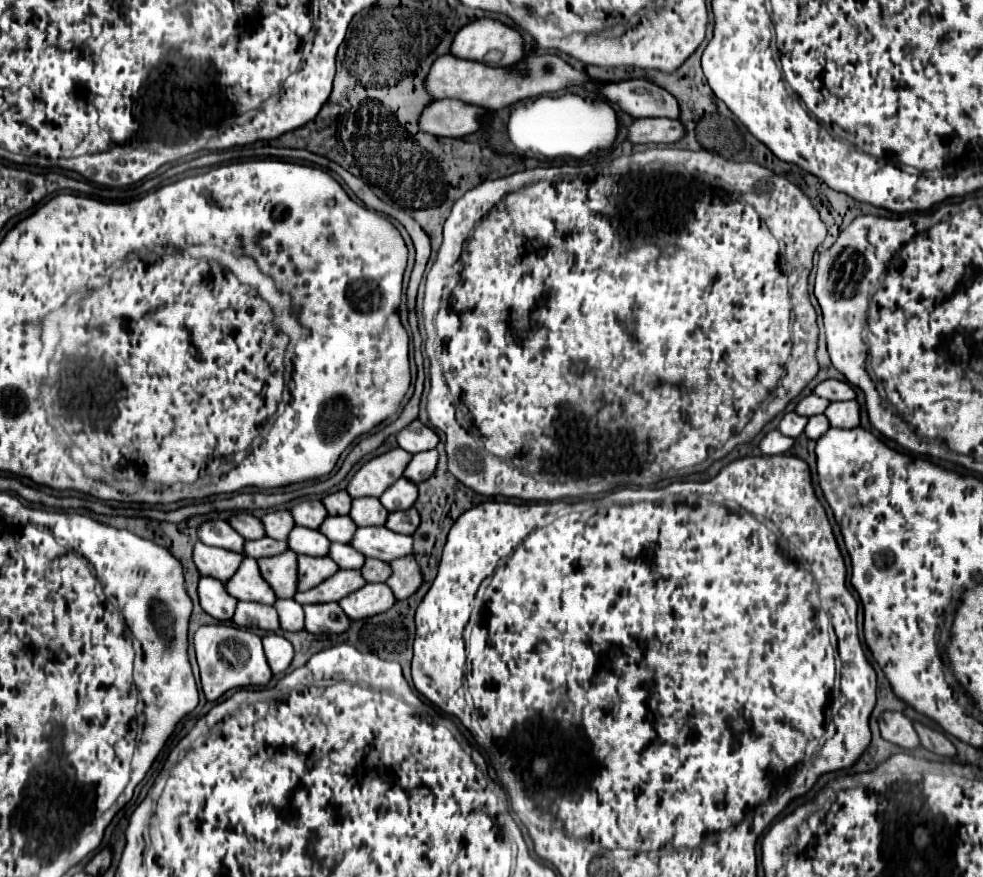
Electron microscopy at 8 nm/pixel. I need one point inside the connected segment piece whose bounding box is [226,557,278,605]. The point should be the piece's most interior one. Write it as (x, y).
(247, 585)

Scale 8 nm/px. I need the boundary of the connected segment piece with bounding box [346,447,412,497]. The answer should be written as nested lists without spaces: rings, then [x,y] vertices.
[[[392,449],[384,455],[378,455],[362,465],[362,469],[352,477],[348,493],[352,497],[380,497],[392,483],[404,475],[404,467],[410,463],[412,453]]]

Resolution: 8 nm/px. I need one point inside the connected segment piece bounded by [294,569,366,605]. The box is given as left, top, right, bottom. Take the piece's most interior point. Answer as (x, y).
(344, 582)

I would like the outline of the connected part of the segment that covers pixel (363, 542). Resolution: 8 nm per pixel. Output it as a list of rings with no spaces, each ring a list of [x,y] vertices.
[[[360,527],[350,545],[364,557],[376,557],[386,563],[412,555],[412,537],[394,533],[386,527]]]

